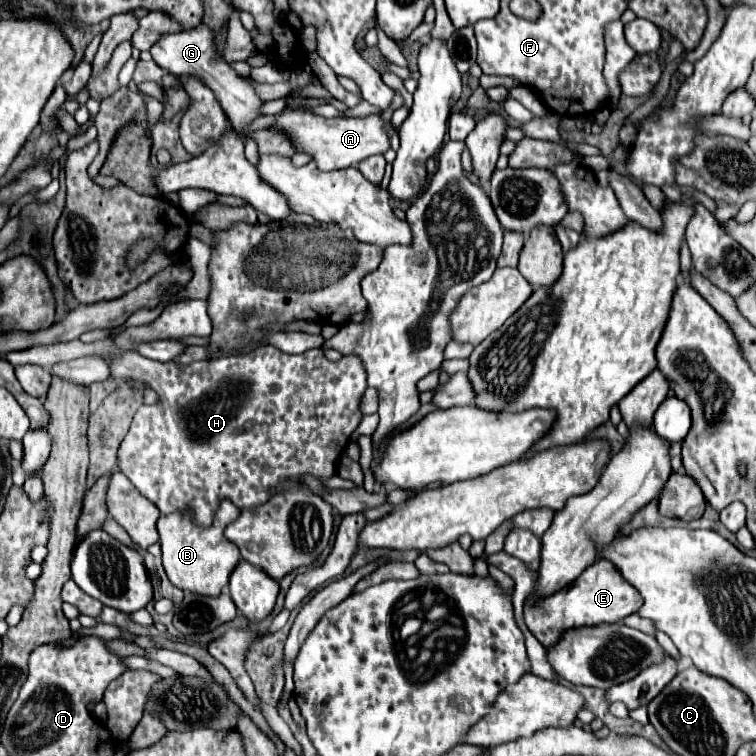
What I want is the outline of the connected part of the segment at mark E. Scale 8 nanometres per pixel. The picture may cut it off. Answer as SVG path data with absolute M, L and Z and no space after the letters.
M595 562L583 574L569 584L567 588L555 592L553 596L543 598L537 606L525 604L525 624L533 632L533 636L545 646L551 648L559 642L565 630L579 626L597 626L597 624L615 624L625 616L633 614L643 604L641 596L631 590L631 586L615 572L609 562Z

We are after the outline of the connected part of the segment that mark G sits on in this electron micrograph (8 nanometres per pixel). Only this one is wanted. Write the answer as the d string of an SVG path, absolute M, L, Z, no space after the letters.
M199 24L197 28L187 30L187 32L161 34L161 38L157 40L157 46L159 48L151 48L151 56L163 70L167 70L175 76L193 74L193 76L203 78L203 82L215 92L217 100L221 102L221 106L223 106L223 110L225 110L227 118L231 120L237 134L241 132L241 128L245 124L249 124L251 120L255 120L259 116L261 100L255 96L251 82L247 82L235 70L231 70L229 64L221 58L221 54L217 54L213 50L213 34L203 24Z

